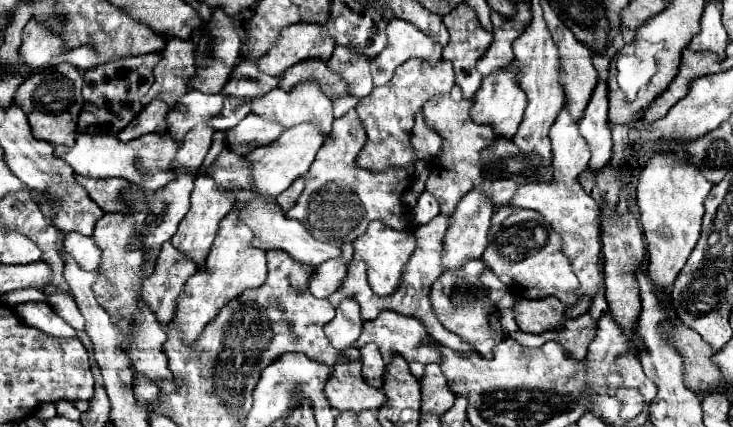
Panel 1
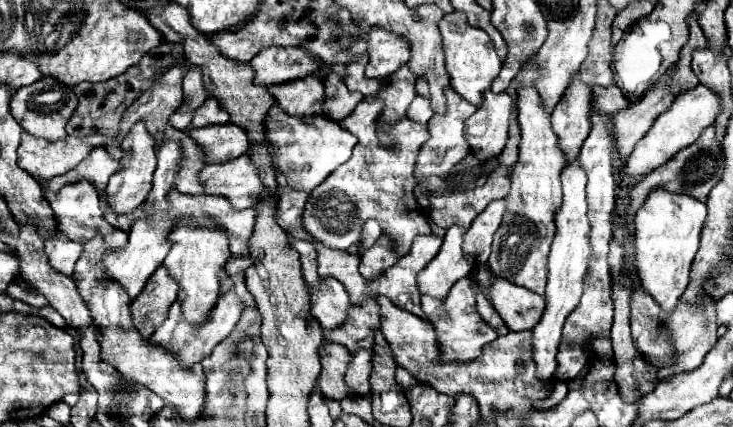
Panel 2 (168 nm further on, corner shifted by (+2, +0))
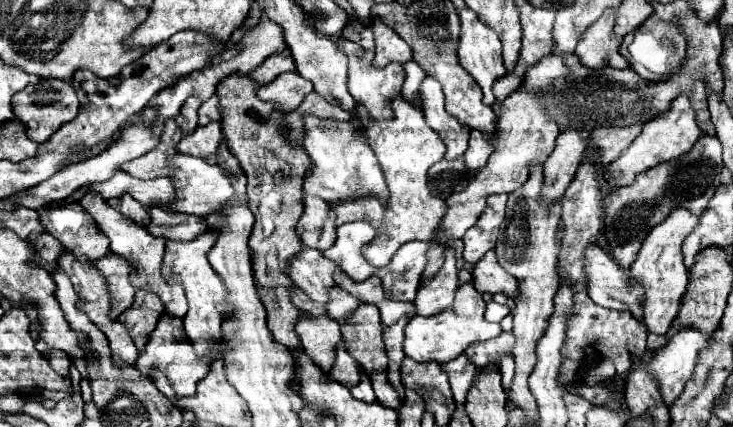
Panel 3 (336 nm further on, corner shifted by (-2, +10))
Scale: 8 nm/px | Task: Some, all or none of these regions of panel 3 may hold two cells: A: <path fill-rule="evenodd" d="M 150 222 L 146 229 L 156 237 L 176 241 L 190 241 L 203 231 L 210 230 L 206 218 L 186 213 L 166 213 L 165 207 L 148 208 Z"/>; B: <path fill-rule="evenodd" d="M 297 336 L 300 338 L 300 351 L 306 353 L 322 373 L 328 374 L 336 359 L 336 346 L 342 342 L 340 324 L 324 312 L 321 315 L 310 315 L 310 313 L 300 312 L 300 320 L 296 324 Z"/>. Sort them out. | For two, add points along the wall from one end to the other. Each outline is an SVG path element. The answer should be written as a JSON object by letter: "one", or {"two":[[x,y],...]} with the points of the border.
{"A":"one","B":"one"}

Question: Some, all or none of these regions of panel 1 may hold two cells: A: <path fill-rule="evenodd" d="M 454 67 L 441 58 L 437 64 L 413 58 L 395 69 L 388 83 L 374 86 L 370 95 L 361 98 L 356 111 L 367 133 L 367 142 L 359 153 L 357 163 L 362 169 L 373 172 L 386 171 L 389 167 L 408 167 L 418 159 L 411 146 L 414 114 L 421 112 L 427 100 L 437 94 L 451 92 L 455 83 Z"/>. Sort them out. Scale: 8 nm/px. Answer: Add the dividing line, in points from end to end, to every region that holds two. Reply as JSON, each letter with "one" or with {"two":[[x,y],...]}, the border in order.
{"A":"one"}

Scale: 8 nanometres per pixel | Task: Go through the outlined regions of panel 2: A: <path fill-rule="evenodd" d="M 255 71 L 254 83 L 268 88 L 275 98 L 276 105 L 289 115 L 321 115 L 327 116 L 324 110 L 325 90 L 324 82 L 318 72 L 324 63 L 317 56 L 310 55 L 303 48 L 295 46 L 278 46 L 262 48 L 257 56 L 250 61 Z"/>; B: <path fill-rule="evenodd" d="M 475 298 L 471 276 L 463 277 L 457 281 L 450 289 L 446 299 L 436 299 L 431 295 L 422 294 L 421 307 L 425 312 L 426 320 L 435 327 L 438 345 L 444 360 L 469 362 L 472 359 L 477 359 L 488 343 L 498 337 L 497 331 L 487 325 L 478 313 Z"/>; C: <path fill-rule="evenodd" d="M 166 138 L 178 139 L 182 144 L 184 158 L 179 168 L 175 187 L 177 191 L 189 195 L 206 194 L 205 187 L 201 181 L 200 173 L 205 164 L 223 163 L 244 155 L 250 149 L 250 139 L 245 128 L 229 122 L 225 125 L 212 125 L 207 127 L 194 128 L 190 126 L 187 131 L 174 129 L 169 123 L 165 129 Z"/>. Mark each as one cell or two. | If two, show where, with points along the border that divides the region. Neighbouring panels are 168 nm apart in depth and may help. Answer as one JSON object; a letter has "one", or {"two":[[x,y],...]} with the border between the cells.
{"A":{"two":[[317,73],[312,72],[303,77],[273,83],[267,87]]},"B":"one","C":{"two":[[187,131],[204,150],[207,163]]}}

